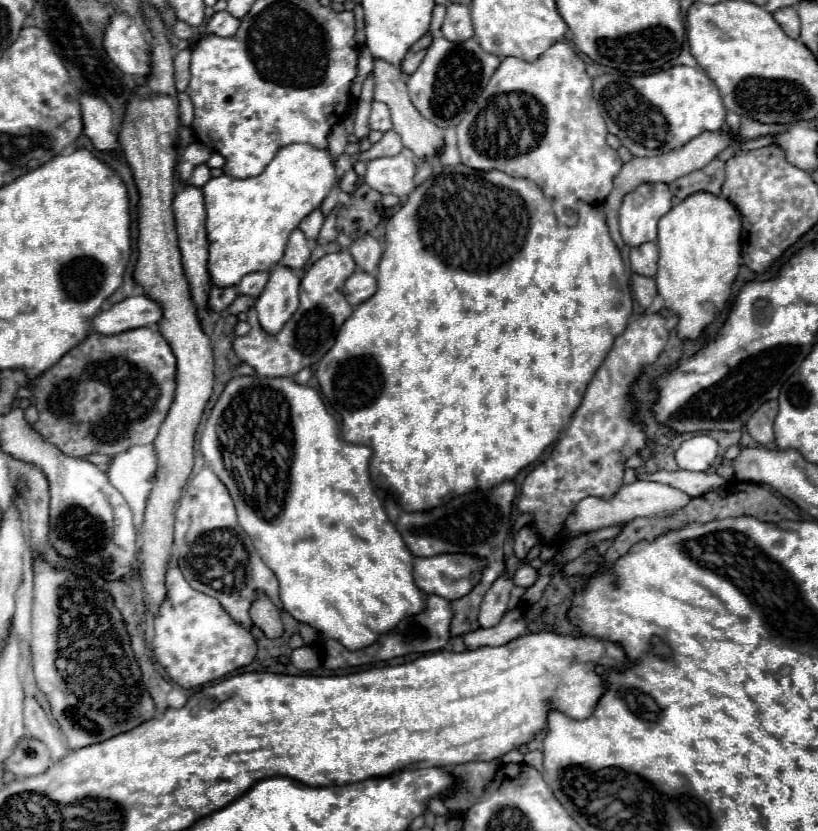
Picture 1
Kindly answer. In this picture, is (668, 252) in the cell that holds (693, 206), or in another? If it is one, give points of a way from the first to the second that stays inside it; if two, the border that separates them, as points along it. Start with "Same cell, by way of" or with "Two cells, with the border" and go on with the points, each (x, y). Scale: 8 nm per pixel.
Same cell, by way of (681, 229)

